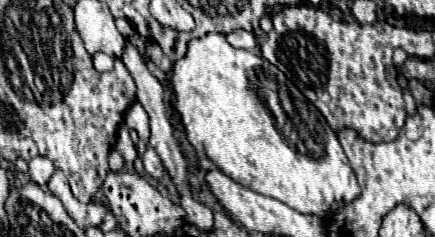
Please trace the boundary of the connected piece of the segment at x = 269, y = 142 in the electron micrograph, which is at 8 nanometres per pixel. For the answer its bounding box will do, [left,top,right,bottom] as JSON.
[171,33,361,217]

